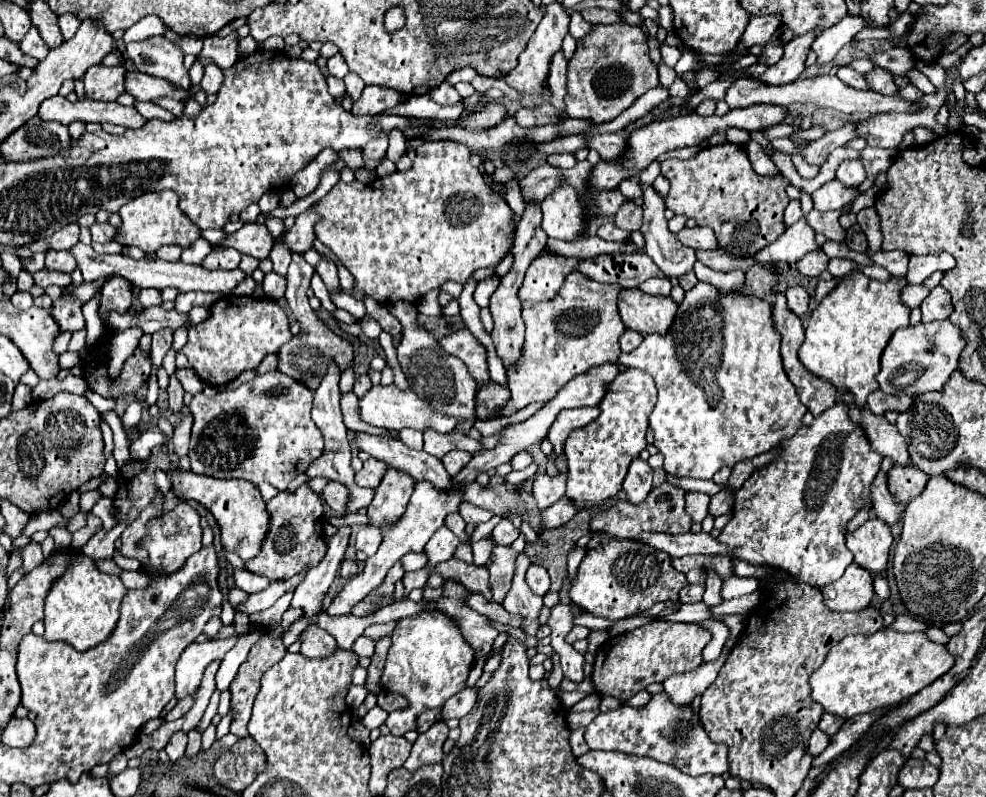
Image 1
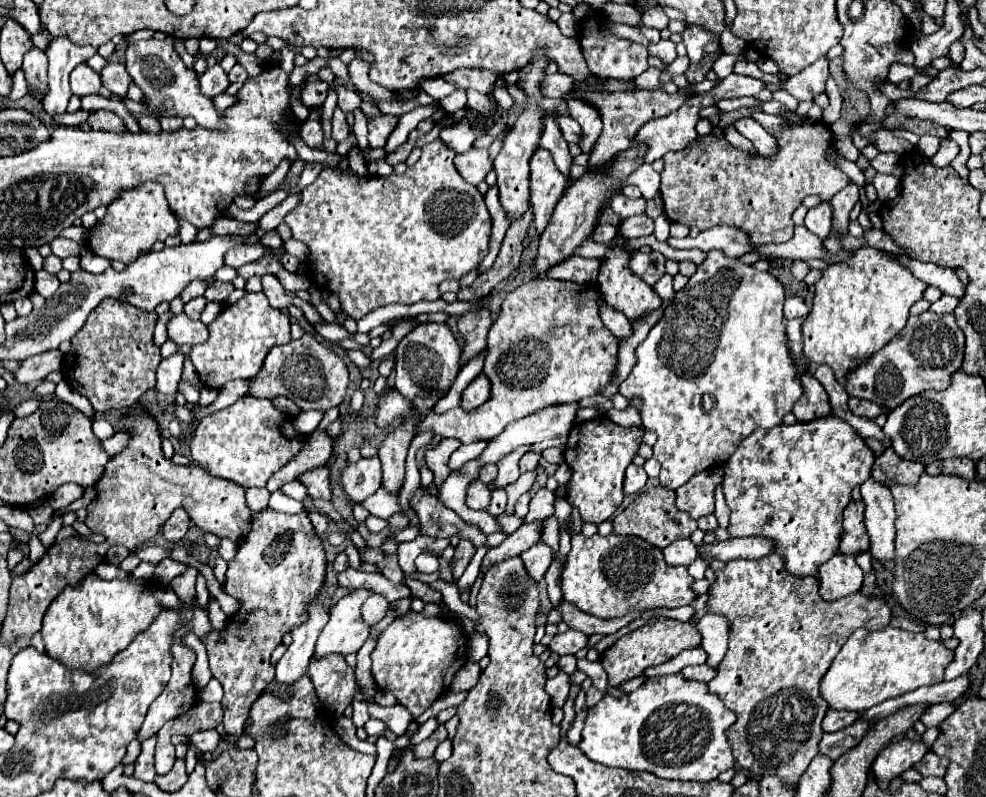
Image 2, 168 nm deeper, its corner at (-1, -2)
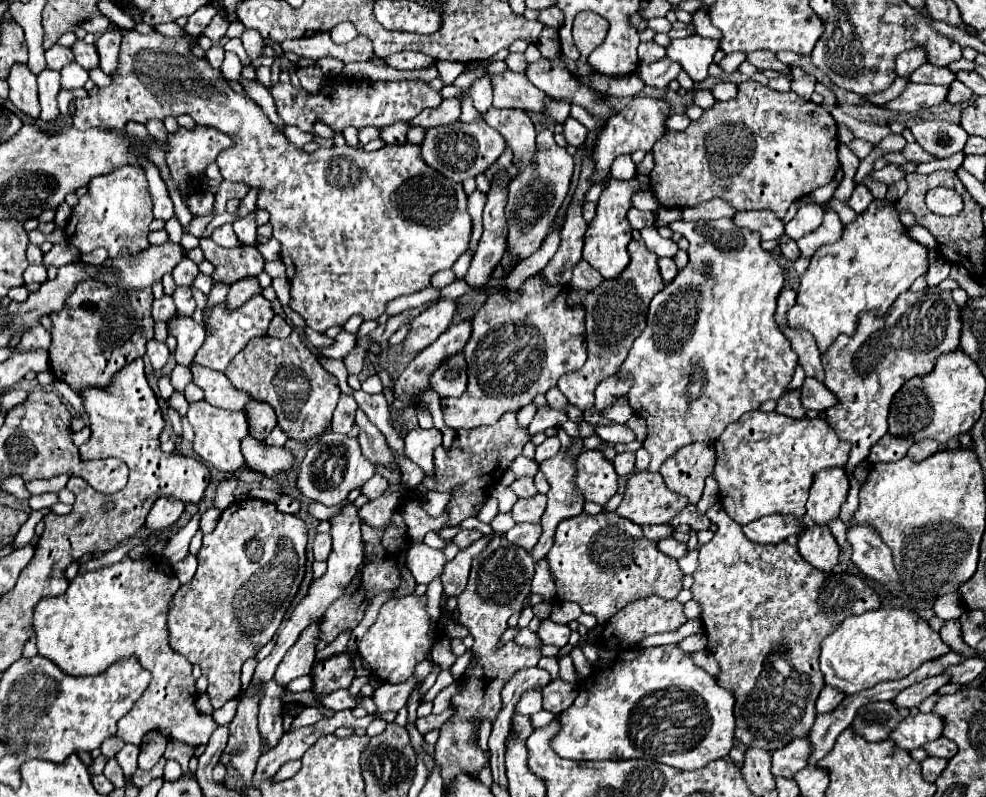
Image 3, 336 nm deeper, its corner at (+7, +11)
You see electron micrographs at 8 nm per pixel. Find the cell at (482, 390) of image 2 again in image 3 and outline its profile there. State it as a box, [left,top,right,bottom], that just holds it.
[432,354,468,398]

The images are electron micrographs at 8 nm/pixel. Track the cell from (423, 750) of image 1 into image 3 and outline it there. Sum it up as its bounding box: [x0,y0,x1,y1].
[416,712,450,734]

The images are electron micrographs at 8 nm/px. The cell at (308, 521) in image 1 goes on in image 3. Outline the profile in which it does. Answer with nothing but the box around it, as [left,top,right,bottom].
[168,498,308,708]

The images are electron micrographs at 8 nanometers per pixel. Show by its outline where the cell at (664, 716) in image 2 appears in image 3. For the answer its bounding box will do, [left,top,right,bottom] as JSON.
[552,644,734,770]

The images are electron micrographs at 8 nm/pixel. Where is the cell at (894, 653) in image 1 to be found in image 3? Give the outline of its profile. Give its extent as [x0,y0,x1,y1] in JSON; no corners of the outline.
[820,608,950,696]

